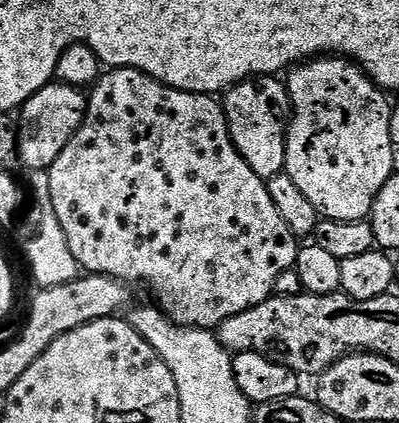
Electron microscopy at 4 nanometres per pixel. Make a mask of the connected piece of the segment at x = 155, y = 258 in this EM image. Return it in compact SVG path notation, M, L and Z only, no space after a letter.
M113 68L102 73L92 87L88 99L89 107L83 124L77 129L75 136L71 136L67 148L59 152L59 160L55 160L55 164L47 171L48 205L55 212L71 248L71 256L75 256L82 271L102 274L114 278L116 282L138 282L139 285L146 286L153 293L152 301L165 317L170 318L176 326L190 326L196 330L216 331L227 320L231 320L231 316L239 316L274 297L275 280L279 280L283 272L296 267L299 239L293 235L291 228L287 228L283 216L279 216L279 208L275 208L275 200L271 200L266 179L251 172L247 160L243 160L243 156L235 148L229 135L229 122L225 119L224 105L208 94L192 94L164 86L151 76L131 68Z

